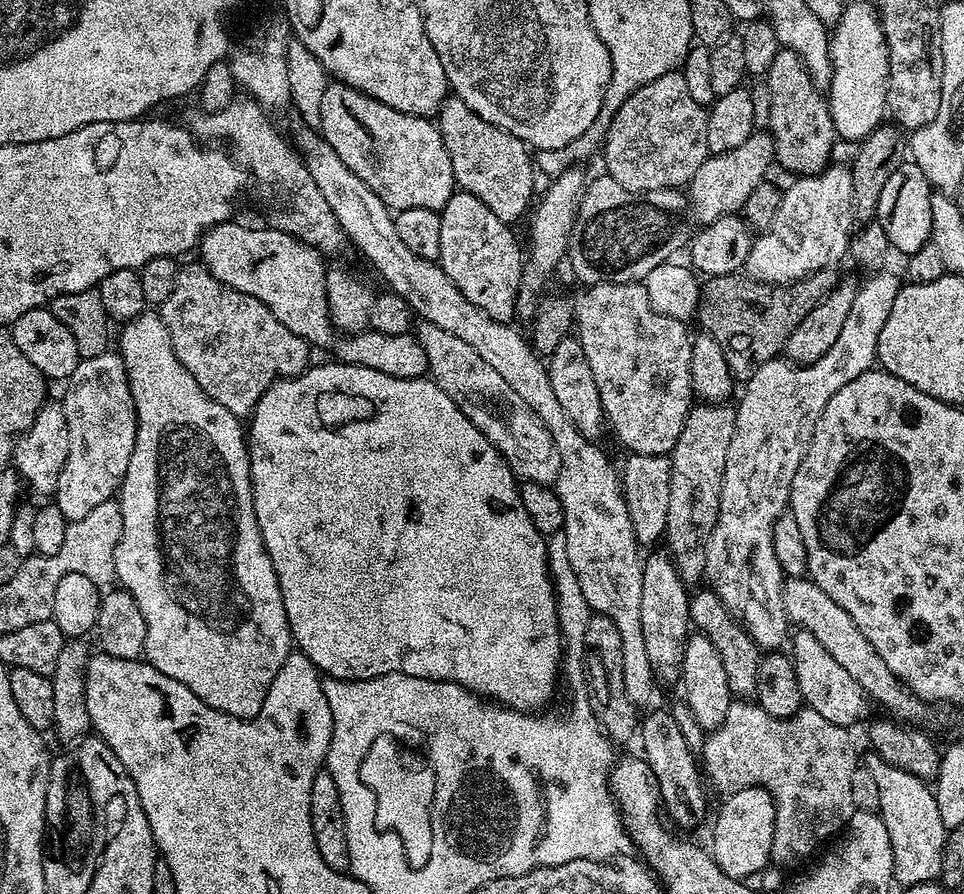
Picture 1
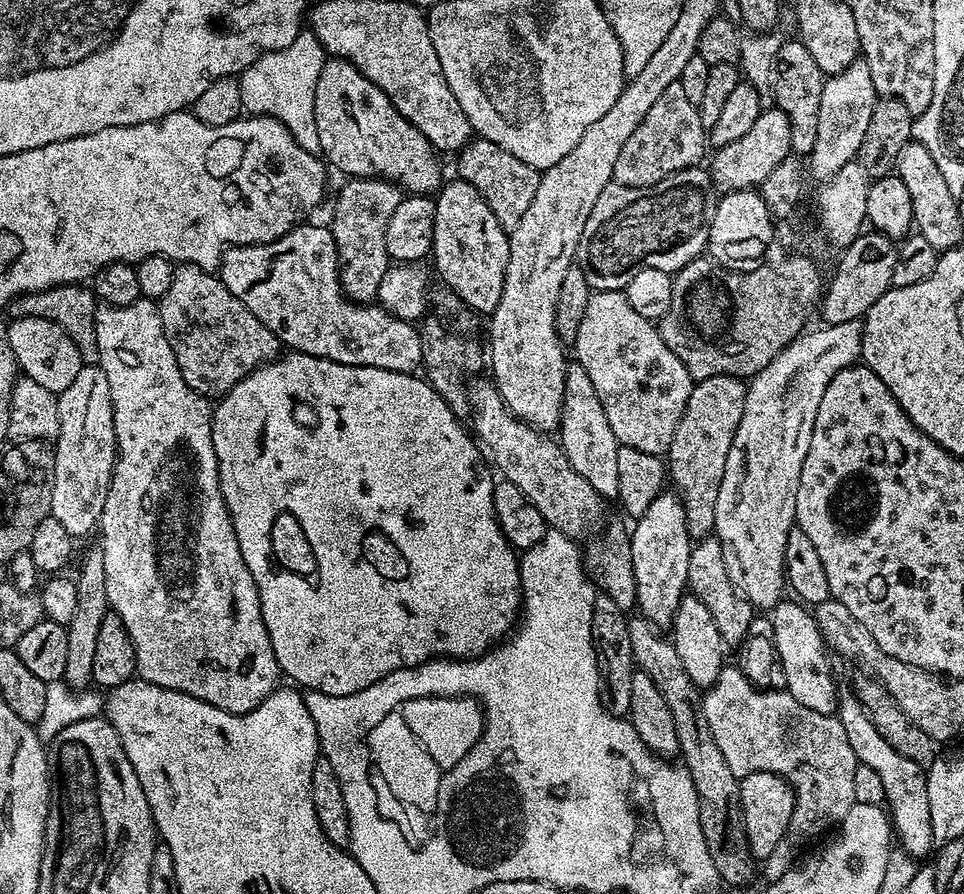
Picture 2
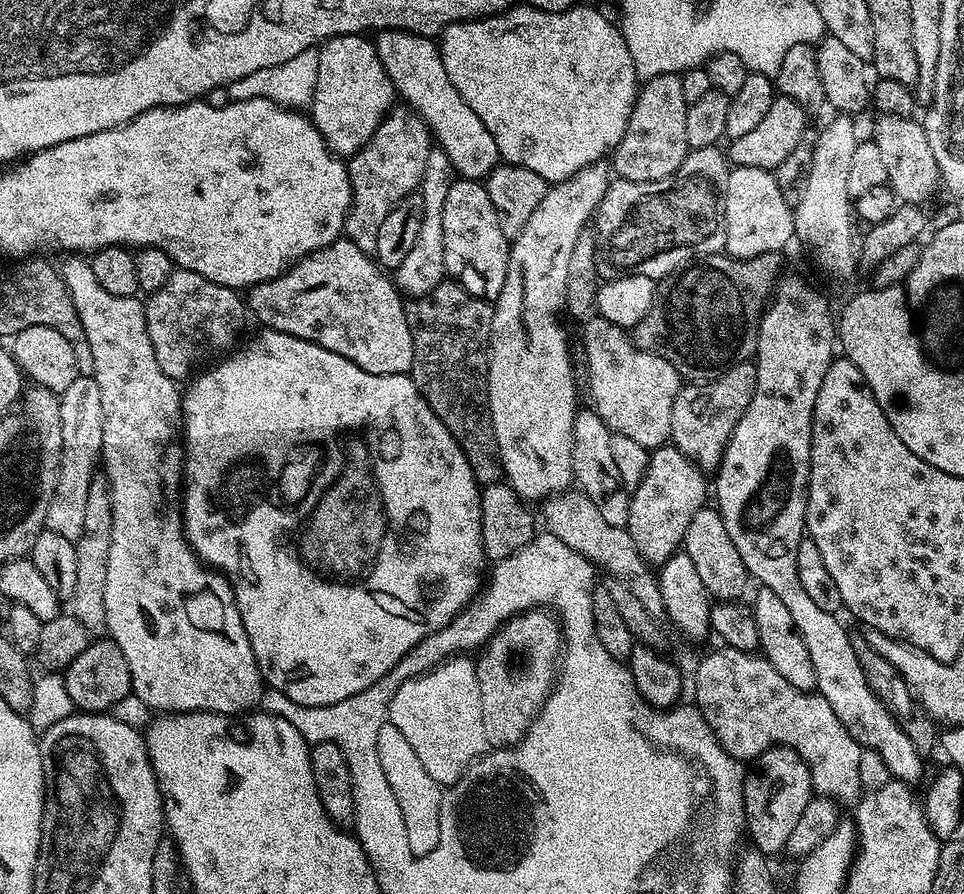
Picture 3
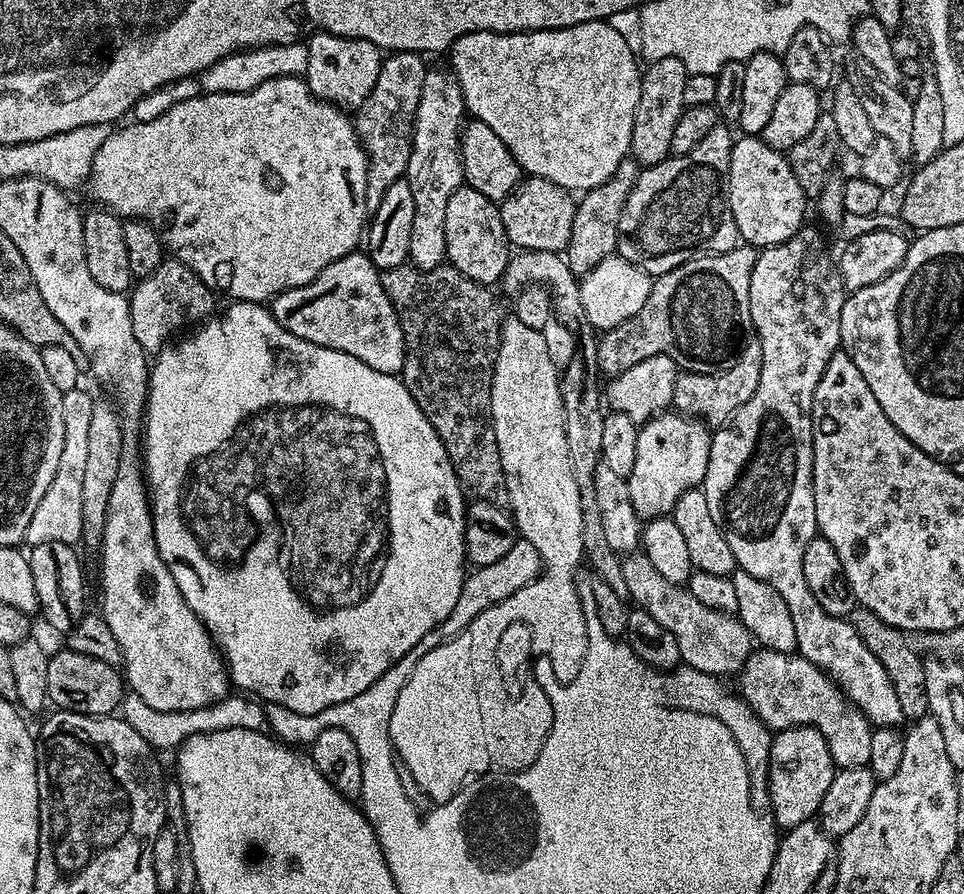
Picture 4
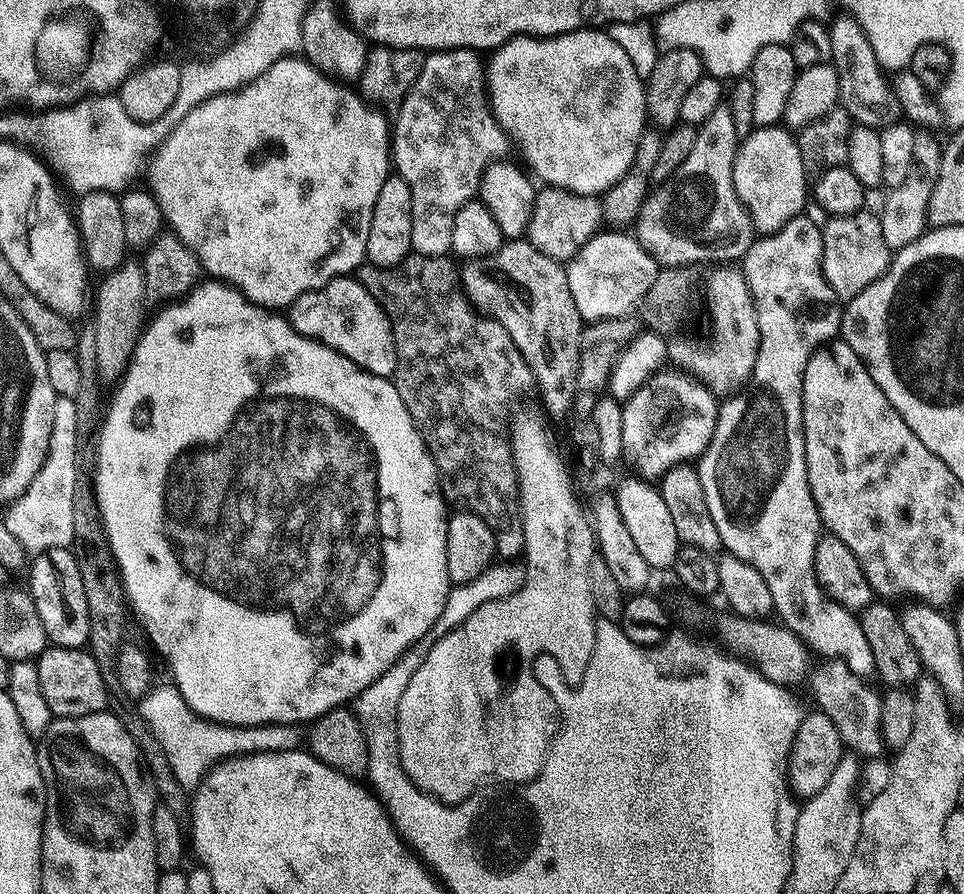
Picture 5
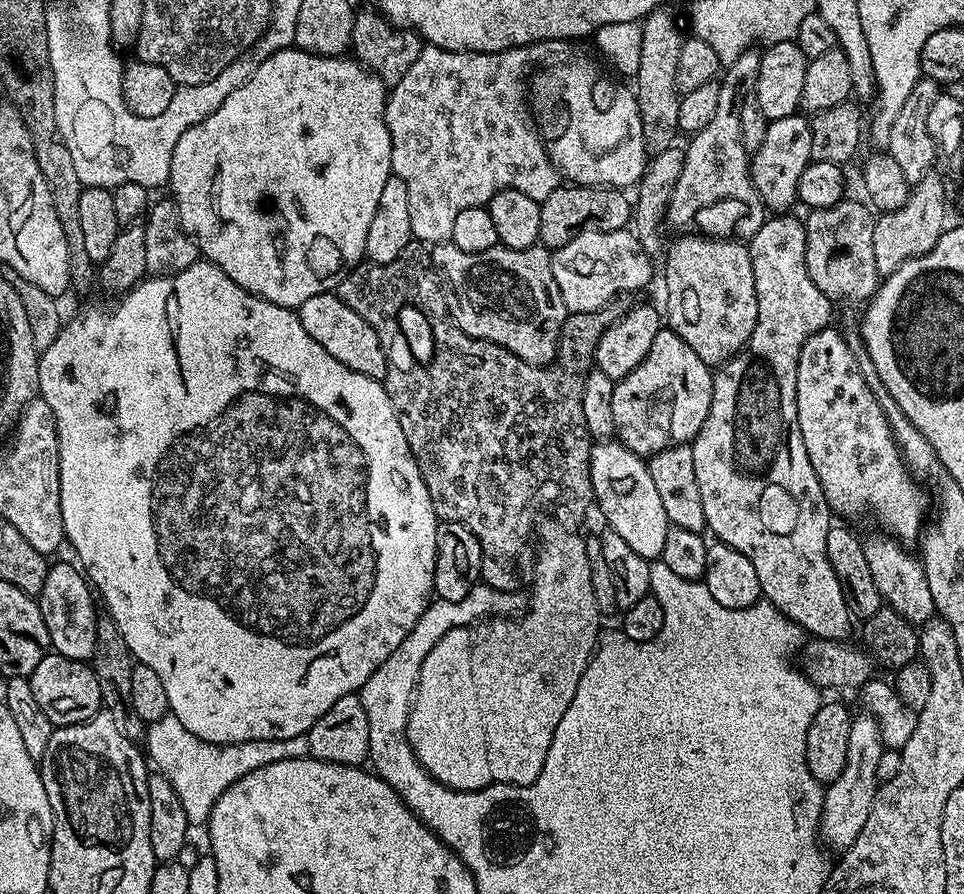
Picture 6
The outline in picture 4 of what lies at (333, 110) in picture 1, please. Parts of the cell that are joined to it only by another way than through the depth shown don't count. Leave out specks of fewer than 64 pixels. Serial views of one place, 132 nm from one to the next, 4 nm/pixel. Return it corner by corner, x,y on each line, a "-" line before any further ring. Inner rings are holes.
313,32
306,40
308,46
308,65
303,74
303,79
308,82
308,89
319,100
325,100
328,104
334,104
338,108
354,110
366,102
366,94
374,90
374,82
378,82
378,70
382,59
381,49
376,48
370,42
358,38
346,38
335,36
329,32

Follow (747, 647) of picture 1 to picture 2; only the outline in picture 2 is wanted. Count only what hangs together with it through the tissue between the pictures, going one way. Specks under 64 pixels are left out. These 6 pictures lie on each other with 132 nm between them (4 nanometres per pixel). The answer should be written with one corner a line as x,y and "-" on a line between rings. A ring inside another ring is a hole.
715,535
697,540
692,545
690,554
690,571
686,574
688,579
688,592
698,598
698,602
706,605
710,615
714,617
714,626
718,626
718,634
722,634
725,645
739,646
748,636
754,609
746,597
730,582
730,573
726,571
726,558

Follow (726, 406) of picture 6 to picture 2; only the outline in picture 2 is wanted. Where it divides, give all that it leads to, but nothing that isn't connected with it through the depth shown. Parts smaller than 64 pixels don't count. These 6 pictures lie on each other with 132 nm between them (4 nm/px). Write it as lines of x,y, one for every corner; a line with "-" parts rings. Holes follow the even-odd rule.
844,690
839,693
834,714
842,722
842,730
846,730
850,750
854,750
857,761
866,766
871,766
882,777
882,786
886,790
886,811
890,817
892,830
899,847
913,858
921,858
920,856
926,855
928,851
931,853
934,843
931,836
930,805
927,797
925,769
920,768
918,762
910,762
910,758
902,758
902,754
898,754
898,750
894,750
894,746
890,746
890,742
886,742
886,738
882,738
882,734
878,734
874,722
870,722
870,718
866,714
862,702
858,702
858,698
854,698
851,690

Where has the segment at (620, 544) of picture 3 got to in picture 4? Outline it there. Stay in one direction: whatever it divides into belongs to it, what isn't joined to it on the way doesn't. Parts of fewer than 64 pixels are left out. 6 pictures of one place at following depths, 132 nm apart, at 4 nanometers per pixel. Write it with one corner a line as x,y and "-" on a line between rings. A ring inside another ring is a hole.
628,554
622,560
622,578
626,578
626,590
631,603
637,608
646,610
670,634
674,634
674,642
678,642
681,661
694,670
702,670
706,674
717,678
724,676
735,677
744,668
744,663
751,658
754,651
754,641
750,630
742,626
740,617
728,612
710,610
710,606
702,606
694,594
690,594
687,587
670,582
670,578
662,578
658,569
650,563
650,558
643,554

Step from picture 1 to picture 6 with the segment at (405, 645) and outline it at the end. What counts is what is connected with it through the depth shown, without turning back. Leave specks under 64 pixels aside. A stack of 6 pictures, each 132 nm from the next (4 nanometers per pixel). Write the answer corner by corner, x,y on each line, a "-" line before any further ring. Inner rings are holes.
201,258
195,264
186,266
186,270
174,272
170,276
156,274
151,278
145,278
134,285
131,292
123,293
117,300
120,301
112,309
103,308
100,304
94,305
93,308
82,309
80,316
74,317
69,324
67,321
61,327
58,338
54,338
54,342
50,342
50,346
46,346
39,353
38,396
46,402
46,406
50,406
56,419
58,486
65,541
69,545
72,543
77,556
75,559
86,569
87,579
94,585
102,604
104,599
104,604
108,607
107,615
122,632
122,638
126,640
126,646
132,652
133,661
150,666
158,674
159,681
162,682
162,687
169,698
169,713
176,716
191,734
208,743
219,745
254,742
255,739
284,740
294,738
295,735
307,734
314,726
314,722
318,722
318,718
322,718
322,714
326,714
326,710
330,710
330,706
338,702
338,698
359,693
366,678
370,678
370,674
374,674
374,670
378,670
378,666
382,666
382,662
386,662
386,658
390,658
392,651
404,641
408,631
416,625
418,618
428,607
430,597
433,595
432,579
436,561
438,517
436,507
432,505
432,499
426,490
426,482
406,442
406,434
402,434
398,414
394,414
394,406
390,406
390,398
383,383
342,366
338,358
330,358
330,354
326,354
326,350
322,350
322,346
318,346
318,342
314,342
314,338
306,334
299,315
293,309
283,308
242,290
238,282
231,280
222,269
214,266
209,260

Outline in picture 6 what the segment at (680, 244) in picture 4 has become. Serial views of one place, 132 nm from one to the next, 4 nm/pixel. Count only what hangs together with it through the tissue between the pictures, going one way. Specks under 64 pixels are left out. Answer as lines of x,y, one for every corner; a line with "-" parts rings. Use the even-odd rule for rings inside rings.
749,50
734,58
734,62
723,69
719,77
718,111
714,113
710,126
695,133
689,139
692,141
686,144
682,174
678,174
678,186
674,186
674,194
670,196
666,217
669,229
677,228
675,231
680,234
699,234
713,238
733,236
747,242
754,234
758,234
758,230
764,225
766,209
752,181
750,153
742,144
742,102
746,102
746,98
755,93
759,66
760,52

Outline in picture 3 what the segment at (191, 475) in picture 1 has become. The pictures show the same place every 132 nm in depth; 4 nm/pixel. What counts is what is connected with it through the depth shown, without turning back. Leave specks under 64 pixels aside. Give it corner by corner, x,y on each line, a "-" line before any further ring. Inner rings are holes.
72,254
63,265
59,265
60,277
64,280
66,290
70,290
74,310
78,310
78,318
82,318
82,330
86,330
86,342
90,342
90,354
94,354
94,376
98,382
98,391
102,394
102,472
108,477
108,485
112,488
112,509
114,510
114,534
110,542
110,566
106,569
106,626
107,635
126,654
126,666
130,666
132,675
131,693
145,703
149,710
160,714
178,712
221,712
223,716
236,716
255,709
260,703
260,693
266,685
264,677
258,670
258,662
254,658
254,650
248,641
246,630
242,626
240,611
234,598
232,583
227,576
208,567
188,544
184,535
184,517
182,515
182,481
184,478
184,446
182,428
178,421
182,416
182,392
177,381
162,374
162,366
158,366
158,358
154,358
154,346
150,346
150,334
146,334
145,301
139,295
118,298
118,294
106,294
102,286
98,286
98,278
94,278
91,263
83,255

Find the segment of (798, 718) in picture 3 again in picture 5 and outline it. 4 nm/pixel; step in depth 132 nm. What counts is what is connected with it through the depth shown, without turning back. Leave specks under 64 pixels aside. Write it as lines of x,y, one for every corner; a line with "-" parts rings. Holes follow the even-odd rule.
828,658
811,669
810,679
812,678
812,700
819,711
824,712
830,718
830,722
834,722
834,726
838,726
838,734
842,738
845,749
849,753
855,754
860,758
869,756
879,756
885,751
884,739
880,733
880,698
881,693
875,692
868,685
869,681
865,677
854,674
850,670
850,666
846,666
846,662
839,658

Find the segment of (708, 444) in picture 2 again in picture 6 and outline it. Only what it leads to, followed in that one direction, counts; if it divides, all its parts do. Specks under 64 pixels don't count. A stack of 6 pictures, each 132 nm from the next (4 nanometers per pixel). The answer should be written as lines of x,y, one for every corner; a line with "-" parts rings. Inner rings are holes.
680,234
675,238
677,240
673,244
671,241
667,245
666,256
668,252
668,261
664,264
664,288
668,291
667,327
671,328
674,334
678,334
678,338
682,338
682,342
686,342
686,346
690,346
690,350
694,350
694,354
698,354
698,358
702,358
702,362
706,362
709,366
719,366
741,352
758,322
758,294
754,290
754,270
752,269
752,259
748,253
747,243
736,238
713,238
699,234

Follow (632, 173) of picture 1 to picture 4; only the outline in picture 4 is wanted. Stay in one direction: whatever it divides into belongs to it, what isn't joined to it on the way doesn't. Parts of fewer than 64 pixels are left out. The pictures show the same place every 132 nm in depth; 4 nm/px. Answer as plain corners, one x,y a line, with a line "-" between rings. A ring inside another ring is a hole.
658,58
643,69
638,94
638,110
634,110
634,130
630,138
630,156
637,164
647,166
667,160
672,147
670,138
674,138
674,126
684,113
682,93
686,90
688,71
678,58

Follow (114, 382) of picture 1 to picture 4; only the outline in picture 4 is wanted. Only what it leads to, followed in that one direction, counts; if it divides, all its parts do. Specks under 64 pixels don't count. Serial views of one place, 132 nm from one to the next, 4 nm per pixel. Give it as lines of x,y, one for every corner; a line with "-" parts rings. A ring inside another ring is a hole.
77,386
62,395
62,423
66,425
66,434
62,438
62,458
58,462
58,474
54,474
54,482
50,482
50,490
42,494
42,502
38,502
38,510
34,510
30,526
26,526
24,538
29,545
66,542
76,546
81,543
82,482
88,456
90,414
94,410
93,393
83,392
82,388

